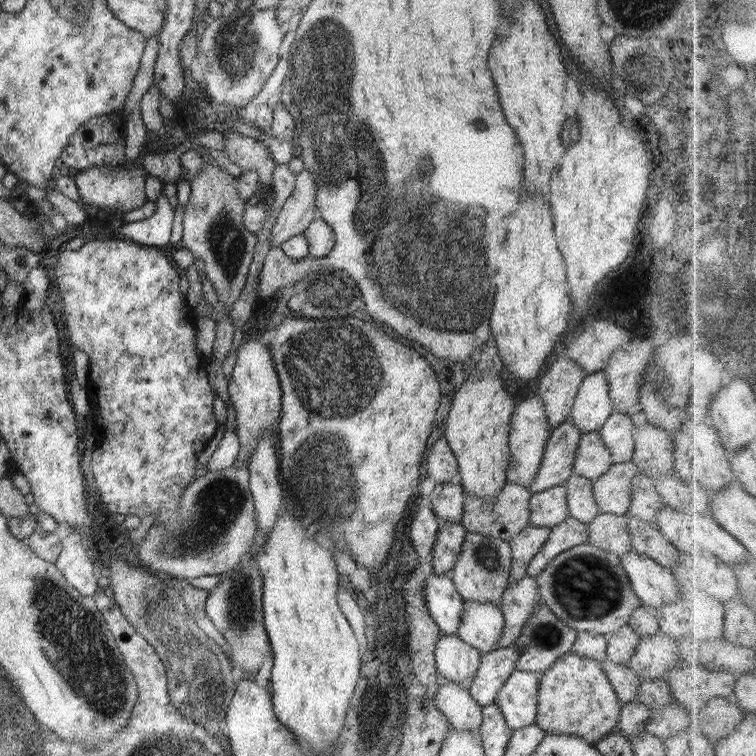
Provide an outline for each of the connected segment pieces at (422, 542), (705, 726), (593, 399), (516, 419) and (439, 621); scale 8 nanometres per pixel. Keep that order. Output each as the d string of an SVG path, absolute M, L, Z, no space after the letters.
M431 506L419 508L414 514L410 524L410 539L419 558L432 554L432 547L441 524Z
M713 698L700 710L701 731L714 743L724 740L736 726L744 720L746 712L742 710L737 698Z
M603 371L586 375L582 381L569 420L582 433L596 432L614 412L609 394L608 380Z
M537 394L534 397L522 400L515 406L512 413L509 434L510 462L507 469L507 483L520 484L529 489L538 473L548 437L552 434L552 426L546 418L544 402Z
M432 575L424 579L423 600L441 634L456 635L462 619L463 602L453 580L446 575Z

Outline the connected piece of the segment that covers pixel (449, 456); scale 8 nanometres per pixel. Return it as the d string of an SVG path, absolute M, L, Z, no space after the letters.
M445 438L436 440L436 444L426 454L428 476L437 484L460 484L461 477L456 457Z

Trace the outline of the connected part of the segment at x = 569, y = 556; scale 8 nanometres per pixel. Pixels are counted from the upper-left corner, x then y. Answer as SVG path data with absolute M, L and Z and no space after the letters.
M588 542L556 556L536 577L536 584L542 602L576 632L611 635L626 626L632 611L641 605L619 556L602 551Z

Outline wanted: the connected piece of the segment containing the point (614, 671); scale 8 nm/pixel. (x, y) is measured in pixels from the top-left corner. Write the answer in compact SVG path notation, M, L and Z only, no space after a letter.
M608 658L601 661L601 664L620 702L624 704L637 700L641 678L636 672L627 665L616 664Z

